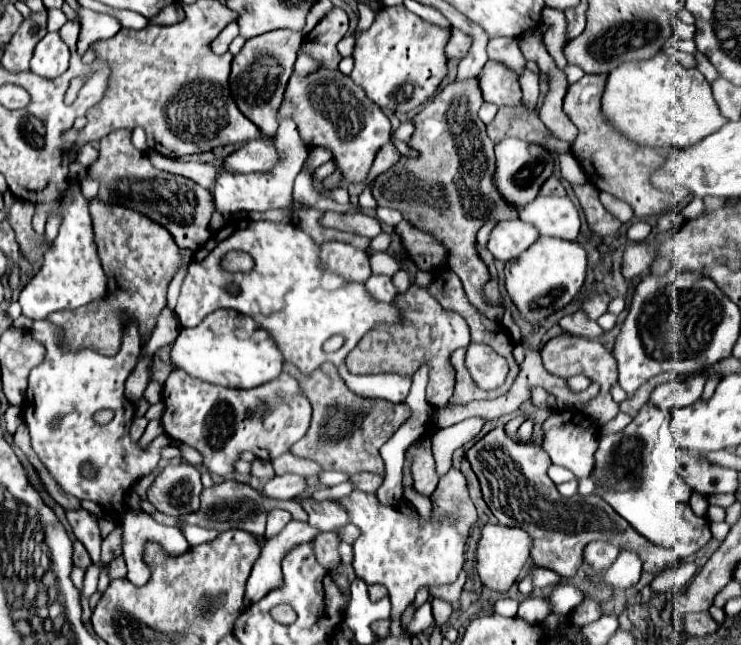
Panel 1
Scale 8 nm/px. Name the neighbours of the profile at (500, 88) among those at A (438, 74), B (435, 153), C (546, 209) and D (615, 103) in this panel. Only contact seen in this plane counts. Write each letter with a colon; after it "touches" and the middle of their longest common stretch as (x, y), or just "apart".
A: apart
B: touches (480, 88)
C: apart
D: apart

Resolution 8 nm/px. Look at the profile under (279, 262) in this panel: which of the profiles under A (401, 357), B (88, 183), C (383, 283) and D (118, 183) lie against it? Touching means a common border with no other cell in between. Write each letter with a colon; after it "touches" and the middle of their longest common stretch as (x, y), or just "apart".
A: touches (362, 337)
B: apart
C: touches (372, 298)
D: touches (204, 242)

